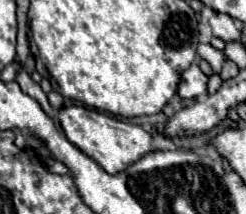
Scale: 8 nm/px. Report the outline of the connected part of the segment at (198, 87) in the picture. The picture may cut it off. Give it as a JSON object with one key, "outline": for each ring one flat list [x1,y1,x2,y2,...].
{"outline":[[193,63,187,71,183,71,177,93,187,99,195,99,207,93,207,75,199,69,197,63]]}

